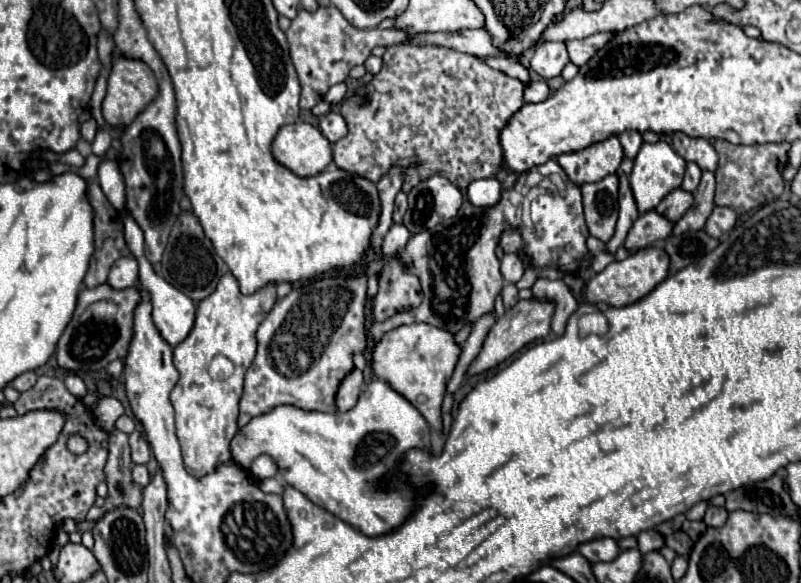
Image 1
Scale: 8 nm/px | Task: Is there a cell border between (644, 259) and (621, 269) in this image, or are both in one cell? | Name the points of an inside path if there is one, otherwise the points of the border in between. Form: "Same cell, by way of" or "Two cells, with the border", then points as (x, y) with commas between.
Same cell, by way of (627, 267)

